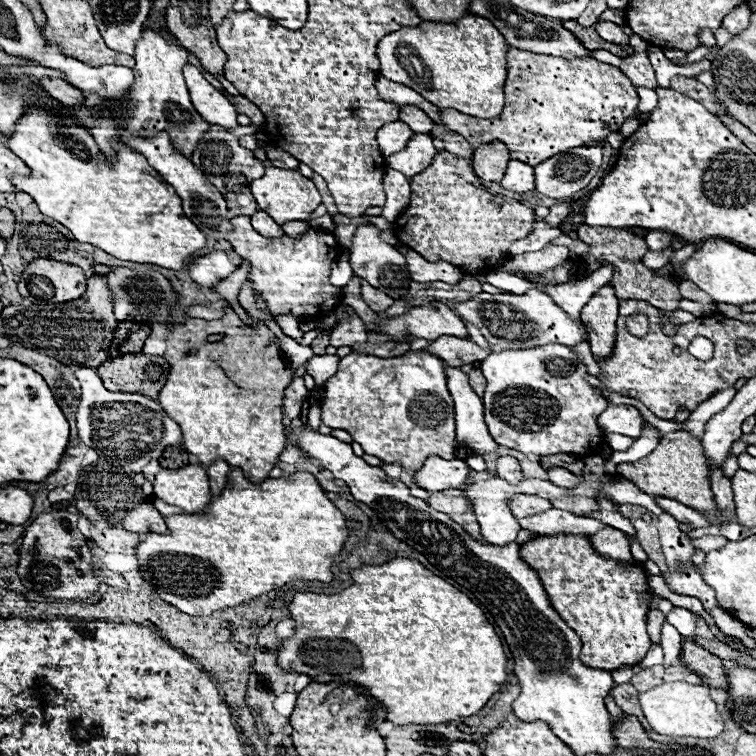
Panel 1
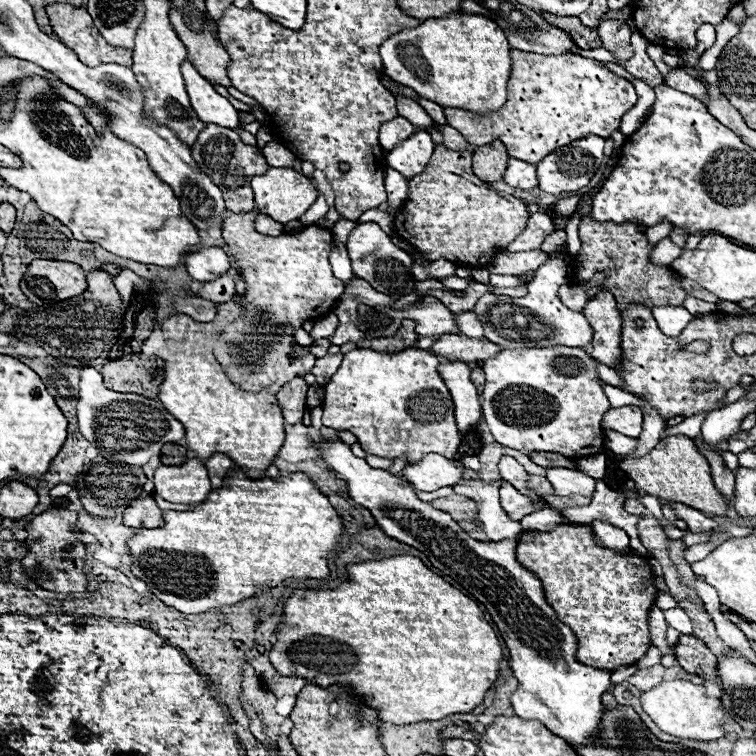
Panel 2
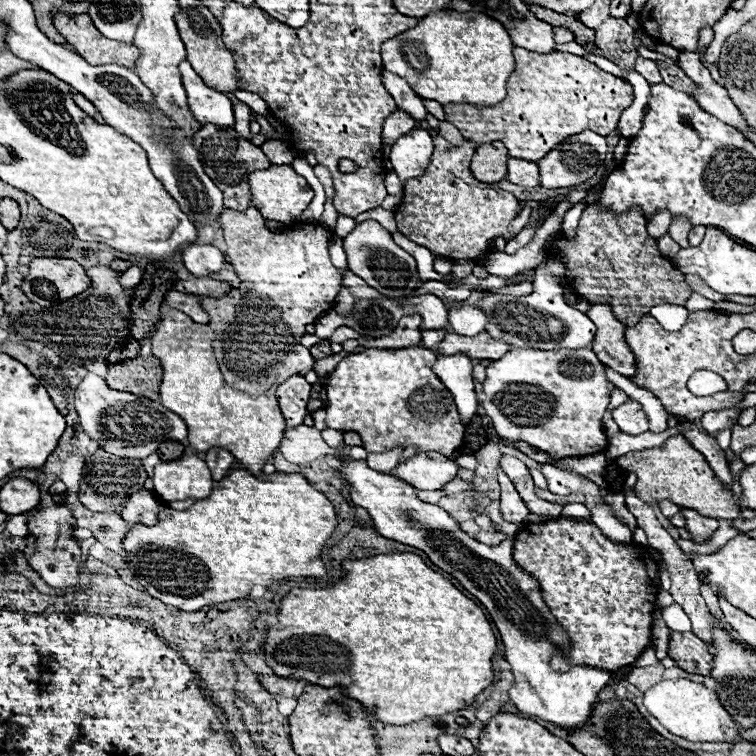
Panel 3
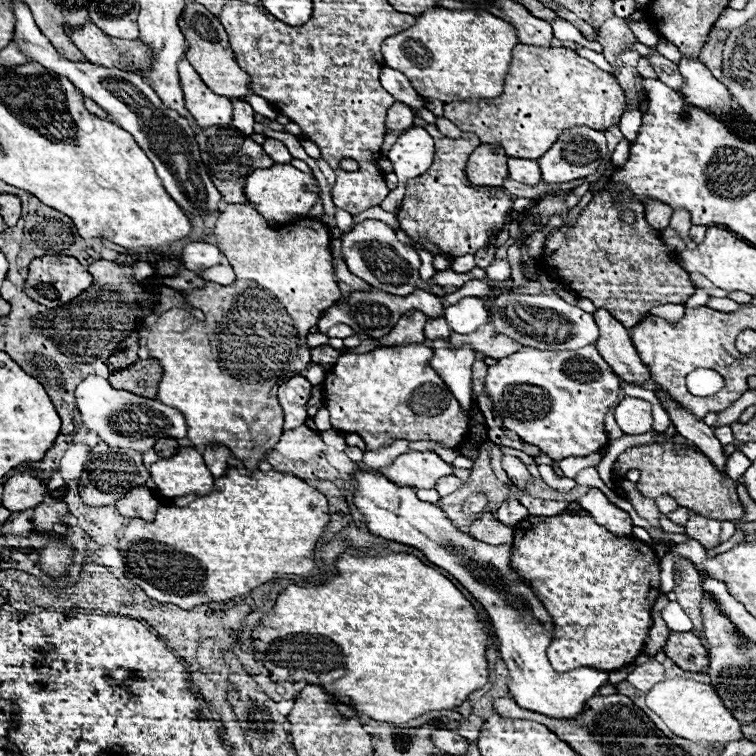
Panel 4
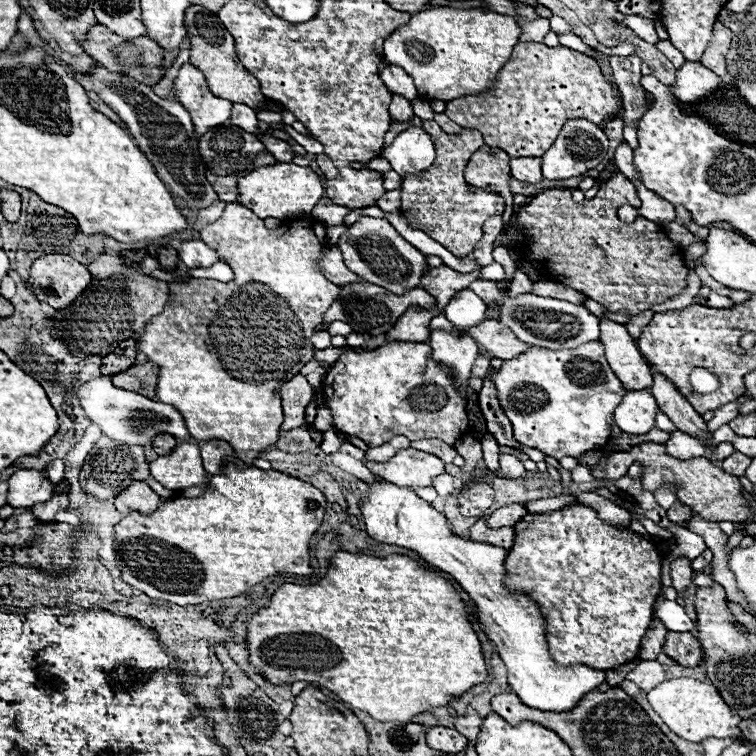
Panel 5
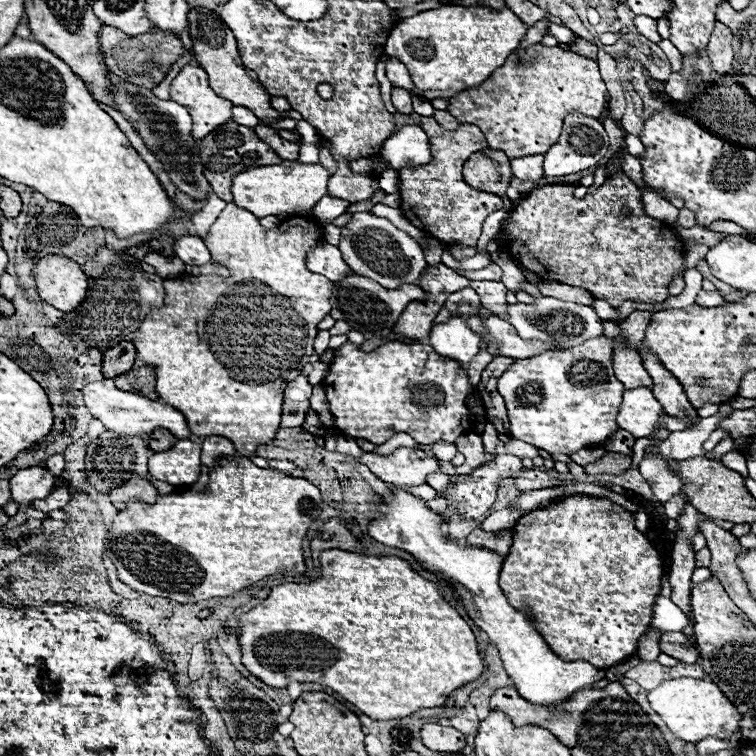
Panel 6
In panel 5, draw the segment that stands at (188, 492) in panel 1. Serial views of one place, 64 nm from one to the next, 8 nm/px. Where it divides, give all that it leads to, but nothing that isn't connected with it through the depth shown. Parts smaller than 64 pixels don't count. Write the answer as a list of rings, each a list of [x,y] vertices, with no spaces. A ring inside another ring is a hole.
[[[182,442],[170,454],[152,460],[150,472],[160,484],[164,484],[174,492],[202,484],[206,476],[206,470],[202,468],[198,444],[188,444],[188,442]]]

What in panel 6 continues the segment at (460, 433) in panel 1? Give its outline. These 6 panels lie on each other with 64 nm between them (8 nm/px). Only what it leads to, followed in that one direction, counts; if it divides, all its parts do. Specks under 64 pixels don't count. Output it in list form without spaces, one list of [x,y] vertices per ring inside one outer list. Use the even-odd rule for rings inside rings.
[[[452,316],[448,322],[434,324],[428,340],[440,356],[458,360],[464,368],[468,368],[468,362],[480,350],[480,336],[472,332],[466,320],[460,316]]]

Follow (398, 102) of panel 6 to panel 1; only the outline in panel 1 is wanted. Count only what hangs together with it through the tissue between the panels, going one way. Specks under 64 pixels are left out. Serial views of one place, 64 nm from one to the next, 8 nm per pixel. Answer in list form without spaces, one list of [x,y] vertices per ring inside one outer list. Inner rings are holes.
[[[396,120],[396,122],[388,122],[384,124],[380,130],[378,130],[378,146],[380,146],[380,152],[384,156],[390,156],[398,150],[402,150],[406,146],[406,142],[410,140],[414,132],[410,132],[408,124],[402,122],[402,120]]]

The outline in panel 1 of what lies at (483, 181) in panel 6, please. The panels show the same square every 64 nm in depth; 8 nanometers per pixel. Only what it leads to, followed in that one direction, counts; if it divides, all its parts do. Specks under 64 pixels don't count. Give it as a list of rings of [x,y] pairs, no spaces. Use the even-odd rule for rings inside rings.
[[[498,140],[484,144],[482,148],[476,148],[472,154],[472,168],[476,176],[490,182],[502,180],[508,162],[510,162],[508,148]]]

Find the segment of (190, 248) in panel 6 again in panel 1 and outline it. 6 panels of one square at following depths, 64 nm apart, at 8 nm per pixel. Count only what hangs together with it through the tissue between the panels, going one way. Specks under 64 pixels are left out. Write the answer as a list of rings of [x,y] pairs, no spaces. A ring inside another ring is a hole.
[[[214,250],[204,256],[198,256],[190,260],[190,266],[188,266],[192,280],[204,288],[216,286],[222,278],[230,276],[236,268],[238,266],[222,250]]]

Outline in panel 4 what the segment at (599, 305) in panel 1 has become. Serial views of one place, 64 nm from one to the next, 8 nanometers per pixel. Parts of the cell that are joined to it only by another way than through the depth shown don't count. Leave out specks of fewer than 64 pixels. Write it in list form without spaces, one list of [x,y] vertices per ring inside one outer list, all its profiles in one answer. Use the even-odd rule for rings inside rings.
[[[602,308],[594,312],[594,318],[600,328],[600,336],[596,340],[598,352],[602,352],[602,358],[610,364],[614,374],[628,384],[646,384],[650,380],[650,372],[646,372],[646,366],[640,360],[630,332]]]

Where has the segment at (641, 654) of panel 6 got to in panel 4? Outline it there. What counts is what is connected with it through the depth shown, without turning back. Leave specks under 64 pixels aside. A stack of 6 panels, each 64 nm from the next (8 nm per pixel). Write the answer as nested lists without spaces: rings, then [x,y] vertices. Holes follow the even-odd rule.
[[[660,594],[660,596],[658,596],[658,602],[656,602],[654,608],[652,608],[652,618],[654,618],[654,620],[652,620],[652,628],[650,628],[650,632],[648,632],[644,650],[642,650],[642,654],[644,654],[644,656],[650,656],[650,658],[654,658],[654,656],[664,648],[666,638],[668,638],[668,634],[670,634],[670,630],[666,628],[664,620],[662,620],[662,616],[660,616],[660,610],[664,608],[664,604],[668,604],[668,598],[666,598],[666,594]]]

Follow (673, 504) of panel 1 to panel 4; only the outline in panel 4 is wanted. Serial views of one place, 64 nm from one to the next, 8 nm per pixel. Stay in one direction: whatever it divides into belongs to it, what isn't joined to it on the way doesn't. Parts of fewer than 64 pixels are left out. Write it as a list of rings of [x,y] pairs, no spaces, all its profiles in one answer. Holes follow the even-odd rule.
[[[690,514],[690,520],[686,522],[686,532],[692,534],[692,538],[700,540],[706,550],[716,548],[720,544],[720,522],[708,520],[698,514]]]

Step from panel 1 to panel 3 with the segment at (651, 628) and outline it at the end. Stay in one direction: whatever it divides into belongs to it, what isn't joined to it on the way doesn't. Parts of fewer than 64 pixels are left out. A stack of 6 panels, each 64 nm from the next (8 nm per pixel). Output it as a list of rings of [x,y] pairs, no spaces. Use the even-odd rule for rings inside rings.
[[[657,608],[652,614],[652,635],[655,644],[656,657],[659,660],[668,656],[668,642],[671,630],[666,626],[662,613]]]

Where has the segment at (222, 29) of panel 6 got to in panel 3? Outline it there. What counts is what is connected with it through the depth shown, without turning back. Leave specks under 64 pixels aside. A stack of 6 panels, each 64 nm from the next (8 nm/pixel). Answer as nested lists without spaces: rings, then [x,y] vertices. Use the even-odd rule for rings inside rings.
[[[202,4],[186,6],[186,8],[182,8],[182,12],[178,12],[178,16],[174,20],[176,20],[180,36],[182,36],[184,44],[186,44],[186,54],[188,54],[186,60],[202,76],[202,80],[210,88],[214,88],[214,90],[218,90],[222,94],[232,94],[232,92],[240,90],[240,78],[238,78],[238,72],[236,72],[236,66],[234,66],[232,52],[224,46],[224,42],[222,42],[222,26],[212,16],[212,12]]]

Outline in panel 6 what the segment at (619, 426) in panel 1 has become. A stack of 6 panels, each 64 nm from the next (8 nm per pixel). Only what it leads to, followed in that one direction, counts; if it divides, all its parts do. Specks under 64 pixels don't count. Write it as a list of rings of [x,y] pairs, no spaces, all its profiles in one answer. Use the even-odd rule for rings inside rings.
[[[638,386],[624,392],[624,402],[618,412],[618,426],[636,438],[650,436],[658,426],[660,414],[662,406],[654,398],[652,390]]]

